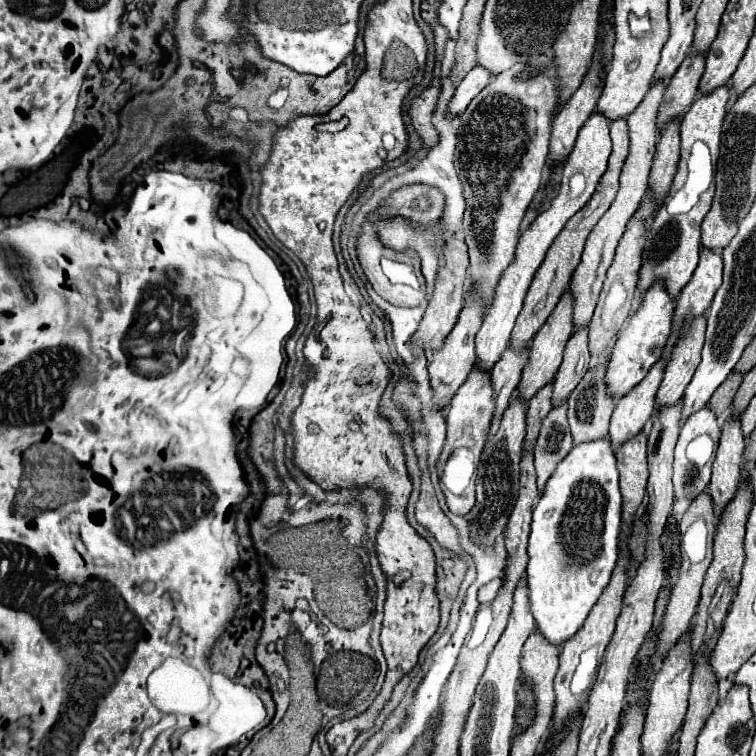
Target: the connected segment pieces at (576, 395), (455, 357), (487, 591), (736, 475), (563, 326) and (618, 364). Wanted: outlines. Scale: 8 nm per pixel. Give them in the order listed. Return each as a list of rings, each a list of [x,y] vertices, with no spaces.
[[[603,366],[585,374],[583,382],[579,382],[567,400],[567,406],[575,444],[607,438],[615,402],[607,402],[607,394],[603,394]]]
[[[471,294],[465,296],[465,306],[459,314],[459,320],[451,334],[447,336],[447,342],[443,344],[443,350],[437,350],[433,354],[433,364],[429,364],[429,382],[433,390],[433,410],[443,410],[451,404],[451,398],[457,394],[459,386],[467,380],[471,368],[475,366],[475,334],[483,322],[485,308],[479,300],[473,300]]]
[[[495,578],[495,580],[491,580],[489,584],[485,584],[485,586],[479,588],[479,592],[477,592],[477,600],[479,600],[481,604],[485,604],[485,602],[493,602],[493,600],[495,600],[495,594],[499,592],[497,588],[499,588],[499,578]]]
[[[729,416],[723,426],[717,458],[713,462],[713,476],[709,482],[709,496],[713,500],[717,516],[725,512],[727,504],[735,498],[735,492],[739,488],[743,450],[745,450],[745,438],[741,434],[741,422]]]
[[[567,292],[561,296],[557,308],[553,310],[553,314],[547,318],[547,322],[543,324],[543,328],[535,334],[531,348],[529,348],[529,360],[521,372],[521,380],[517,386],[519,398],[523,398],[523,402],[529,402],[537,390],[541,390],[545,384],[549,384],[553,380],[553,376],[557,374],[559,366],[561,366],[561,358],[563,358],[563,350],[567,340],[571,338],[571,298],[567,298]]]
[[[657,278],[643,294],[641,306],[631,314],[625,328],[617,334],[617,342],[611,350],[605,372],[605,388],[613,400],[621,400],[633,386],[637,386],[647,376],[649,368],[661,360],[667,340],[671,336],[673,310],[675,310],[675,300],[667,294],[665,282]]]

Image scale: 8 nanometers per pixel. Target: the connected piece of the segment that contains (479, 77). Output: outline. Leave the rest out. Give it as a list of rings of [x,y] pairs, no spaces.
[[[475,66],[475,68],[461,80],[461,84],[457,86],[453,98],[449,100],[447,116],[449,116],[449,118],[455,118],[457,114],[465,112],[465,106],[489,84],[489,80],[491,80],[491,74],[487,74],[481,66]]]

